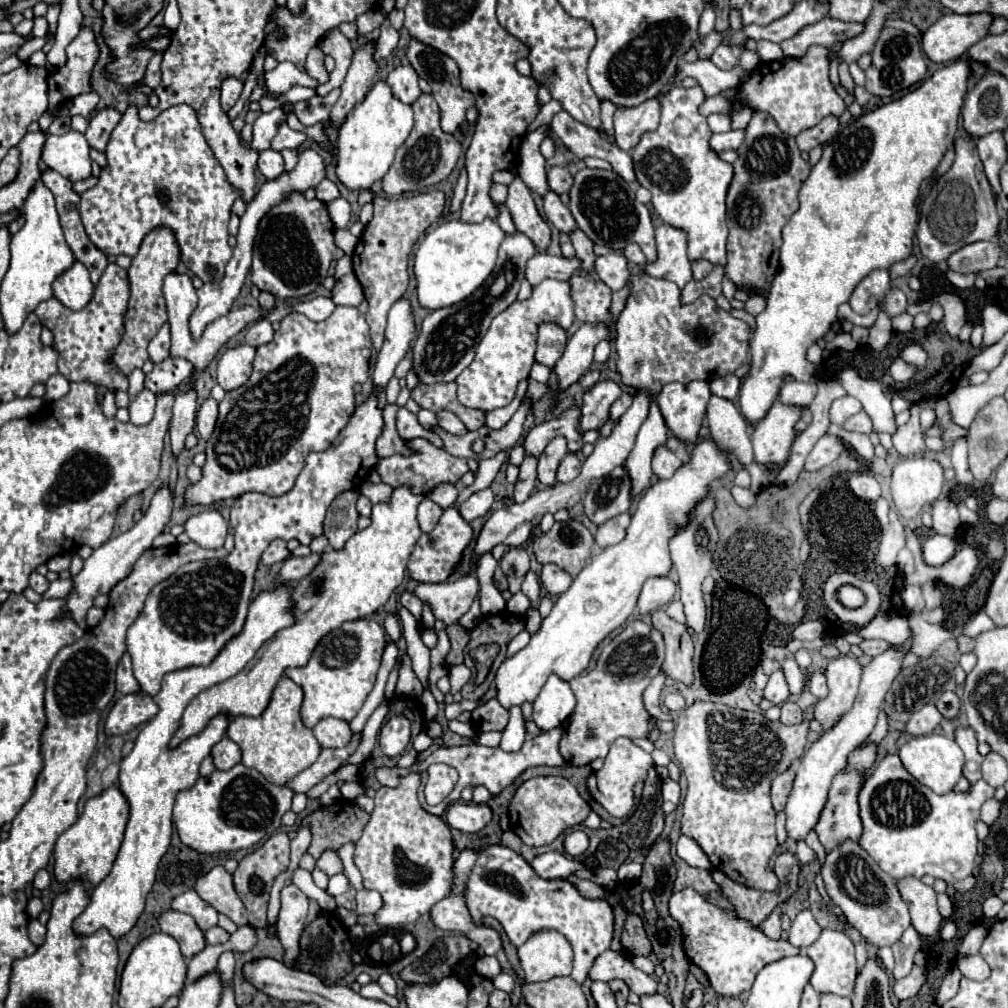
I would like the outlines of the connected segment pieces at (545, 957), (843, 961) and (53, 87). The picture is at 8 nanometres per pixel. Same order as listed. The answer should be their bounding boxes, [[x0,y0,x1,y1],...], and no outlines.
[[518,930,572,984],[806,930,856,996],[48,26,100,112]]

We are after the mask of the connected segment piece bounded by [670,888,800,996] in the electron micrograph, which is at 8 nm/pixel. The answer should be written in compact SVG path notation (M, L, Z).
M684 888L670 898L670 914L680 922L684 934L684 950L692 964L700 966L710 986L720 996L740 996L752 988L756 974L770 962L776 962L786 956L800 954L800 948L794 948L786 940L770 940L760 928L752 926L746 920L740 920L730 910L720 910L714 904L706 902L692 888Z

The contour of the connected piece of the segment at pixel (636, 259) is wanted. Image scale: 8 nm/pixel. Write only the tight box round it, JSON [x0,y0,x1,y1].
[624,242,646,266]

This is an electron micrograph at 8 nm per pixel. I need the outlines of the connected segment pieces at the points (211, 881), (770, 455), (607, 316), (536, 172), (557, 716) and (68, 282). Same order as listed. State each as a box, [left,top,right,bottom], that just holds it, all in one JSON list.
[[196,866,248,926],[752,400,800,466],[570,274,612,324],[518,124,550,196],[532,674,576,730],[52,262,94,310]]

